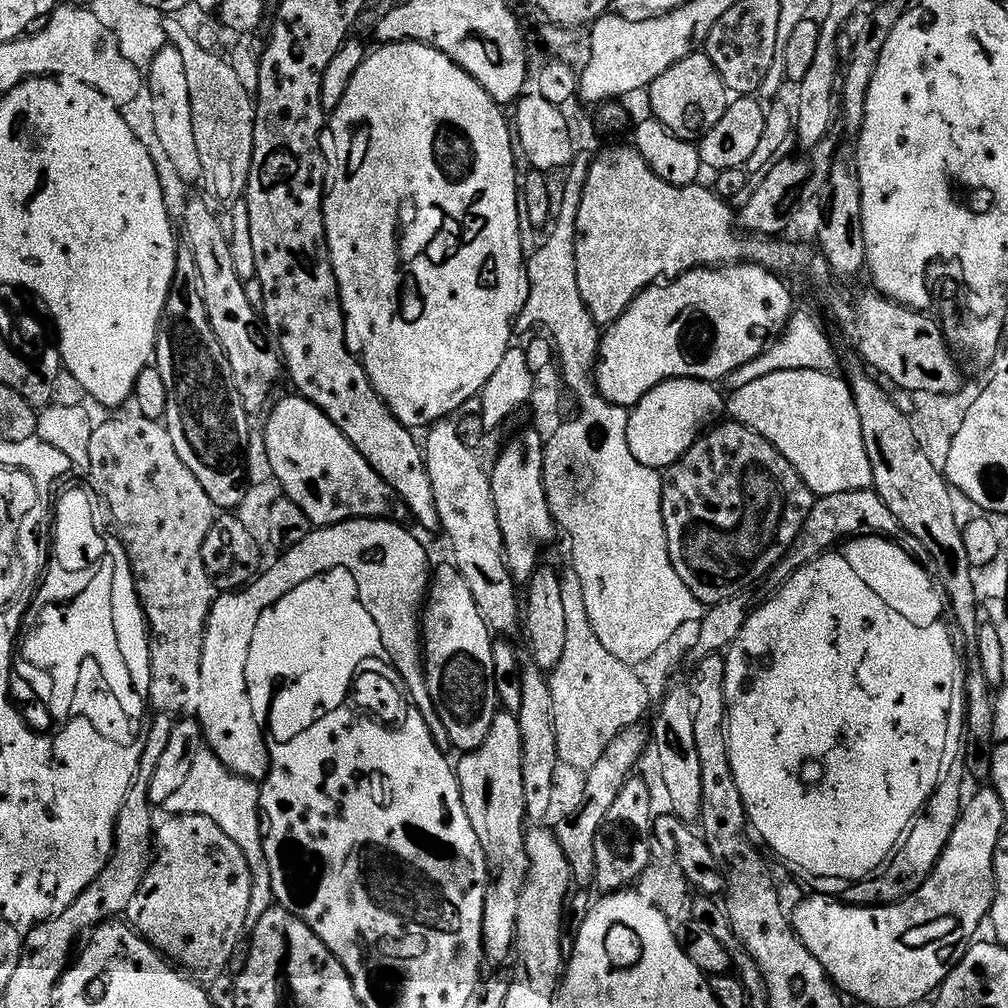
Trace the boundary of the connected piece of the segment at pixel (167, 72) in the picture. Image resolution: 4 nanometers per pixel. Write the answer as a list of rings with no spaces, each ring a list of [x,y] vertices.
[[[167,44],[148,69],[150,83],[148,89],[154,98],[156,119],[155,137],[162,142],[164,152],[171,160],[179,178],[192,184],[200,182],[204,177],[201,155],[195,139],[193,110],[190,105],[190,86],[186,77],[186,64],[178,46]]]

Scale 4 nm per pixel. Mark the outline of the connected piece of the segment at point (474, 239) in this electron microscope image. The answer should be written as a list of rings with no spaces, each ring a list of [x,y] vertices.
[[[405,42],[402,44],[379,45],[377,52],[369,51],[365,55],[362,66],[350,78],[350,86],[346,86],[346,94],[342,94],[342,102],[330,114],[330,136],[332,132],[332,149],[329,147],[326,152],[330,161],[330,179],[326,184],[326,195],[324,198],[324,233],[328,236],[328,254],[332,258],[332,269],[336,275],[336,281],[340,287],[340,301],[344,303],[345,313],[349,317],[364,316],[364,324],[368,327],[368,341],[364,344],[362,351],[362,363],[372,379],[372,386],[381,400],[387,404],[388,409],[397,416],[401,422],[410,430],[416,428],[427,429],[440,421],[447,421],[452,416],[451,412],[456,412],[467,400],[475,401],[483,393],[484,387],[490,382],[490,378],[498,366],[502,366],[502,358],[506,358],[509,348],[513,347],[512,327],[516,324],[516,319],[521,319],[524,307],[528,301],[528,295],[532,287],[524,284],[524,271],[520,268],[520,240],[516,240],[516,156],[518,148],[514,143],[514,132],[510,127],[510,120],[504,117],[505,109],[493,100],[491,94],[483,88],[465,68],[458,67],[445,52],[440,52],[436,48],[431,48],[428,44],[417,44],[415,42]]]

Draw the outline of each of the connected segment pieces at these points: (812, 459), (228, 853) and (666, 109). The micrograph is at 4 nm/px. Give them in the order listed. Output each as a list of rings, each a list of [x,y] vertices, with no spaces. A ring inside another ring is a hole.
[[[782,370],[767,375],[749,386],[735,389],[729,397],[727,411],[735,423],[752,428],[764,436],[800,473],[800,479],[817,497],[862,491],[873,487],[874,456],[864,440],[862,420],[851,385],[839,375],[818,370]]]
[[[173,816],[165,821],[161,828],[159,825],[155,829],[152,863],[134,902],[130,902],[126,920],[157,952],[183,969],[189,977],[200,982],[211,982],[229,971],[228,963],[240,944],[240,935],[244,927],[249,927],[248,911],[252,893],[250,866],[231,835],[210,818]]]
[[[704,50],[691,52],[682,58],[682,62],[670,66],[670,70],[666,70],[666,74],[659,76],[647,89],[647,96],[652,103],[651,115],[676,136],[693,142],[703,140],[714,126],[718,126],[718,122],[722,122],[722,114],[726,114],[730,103],[726,82]]]

